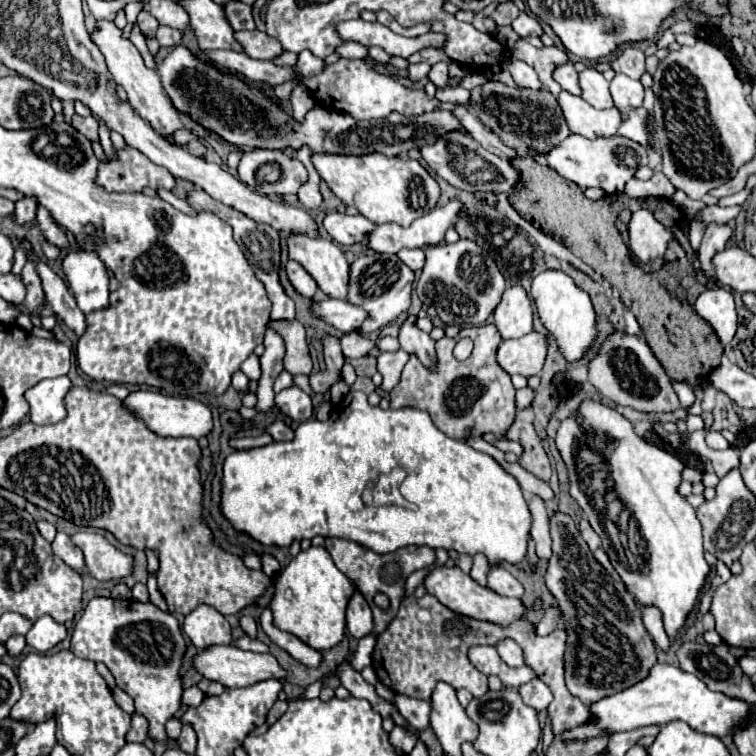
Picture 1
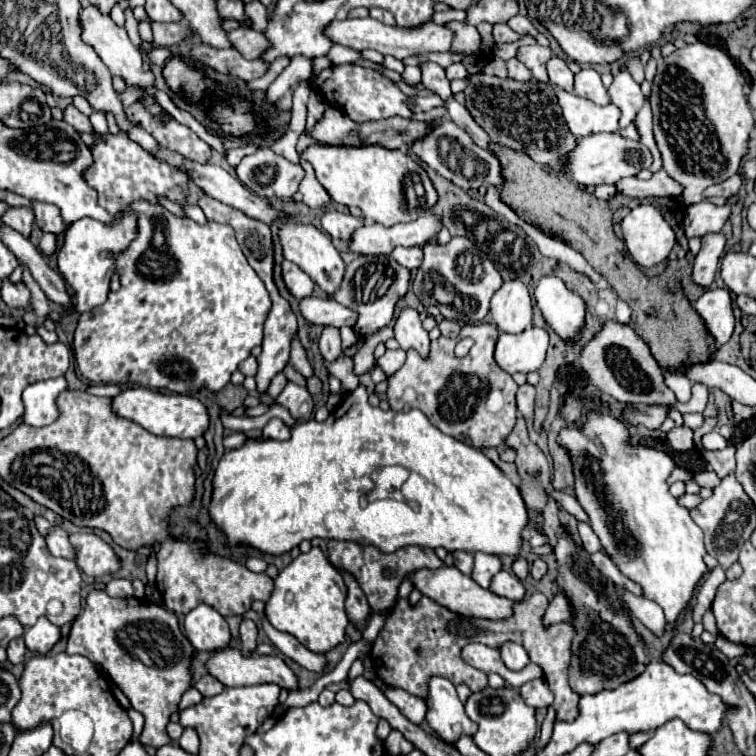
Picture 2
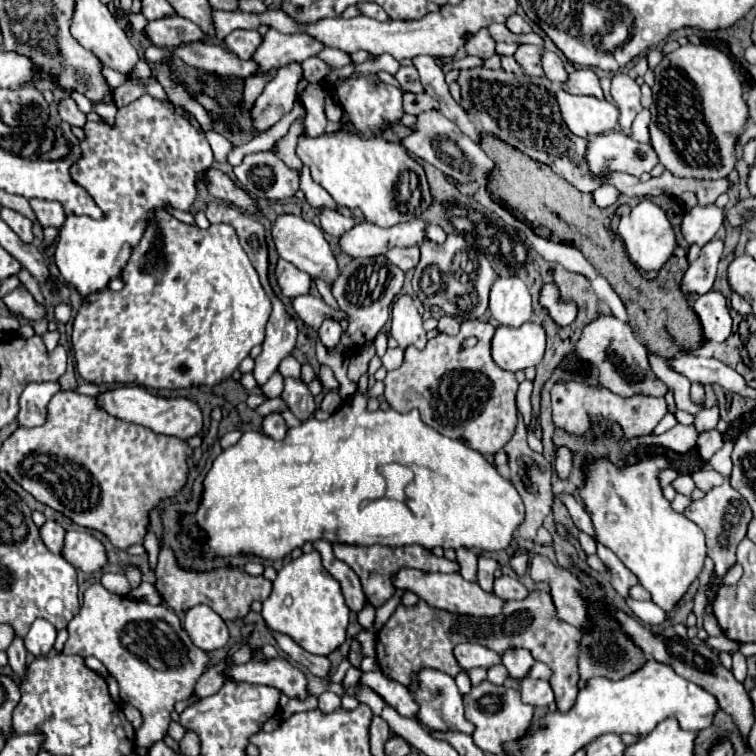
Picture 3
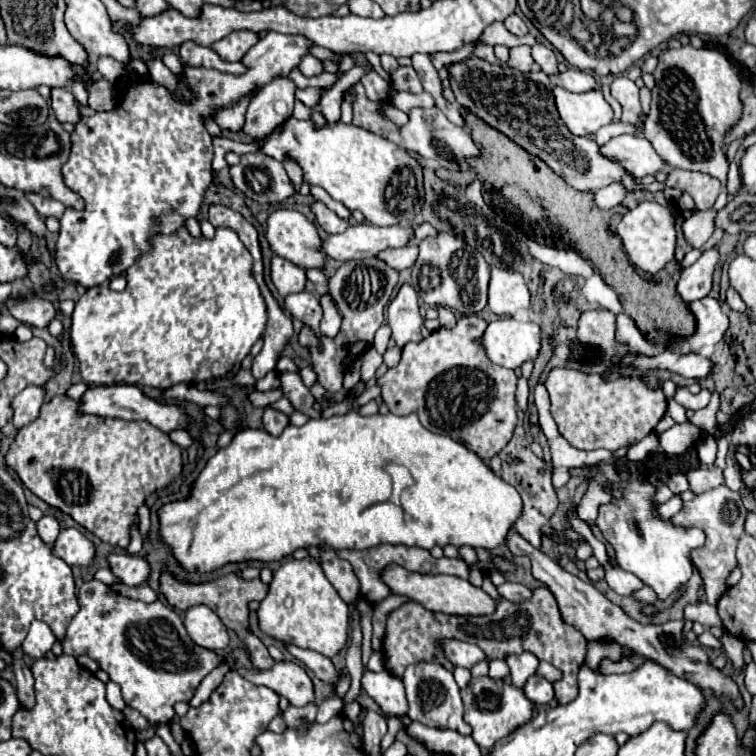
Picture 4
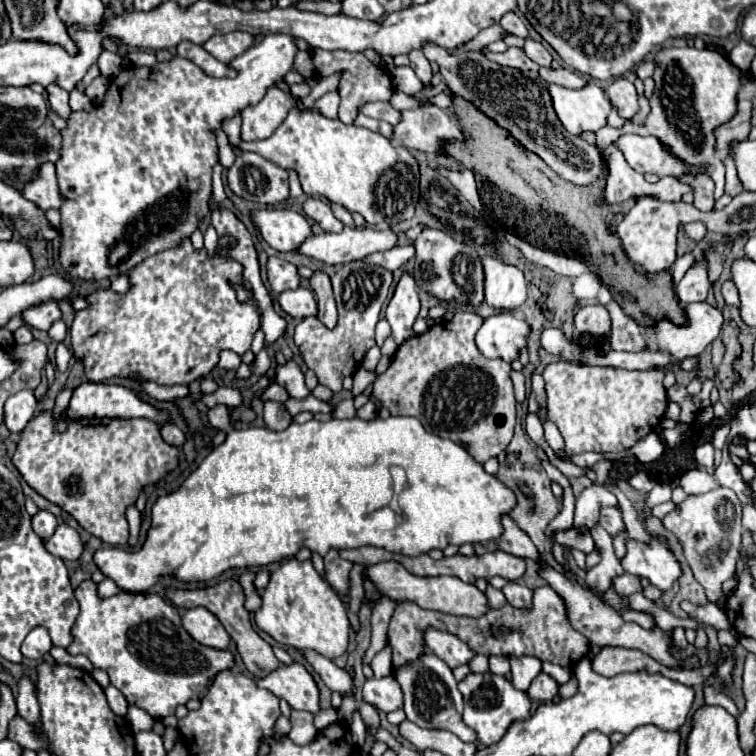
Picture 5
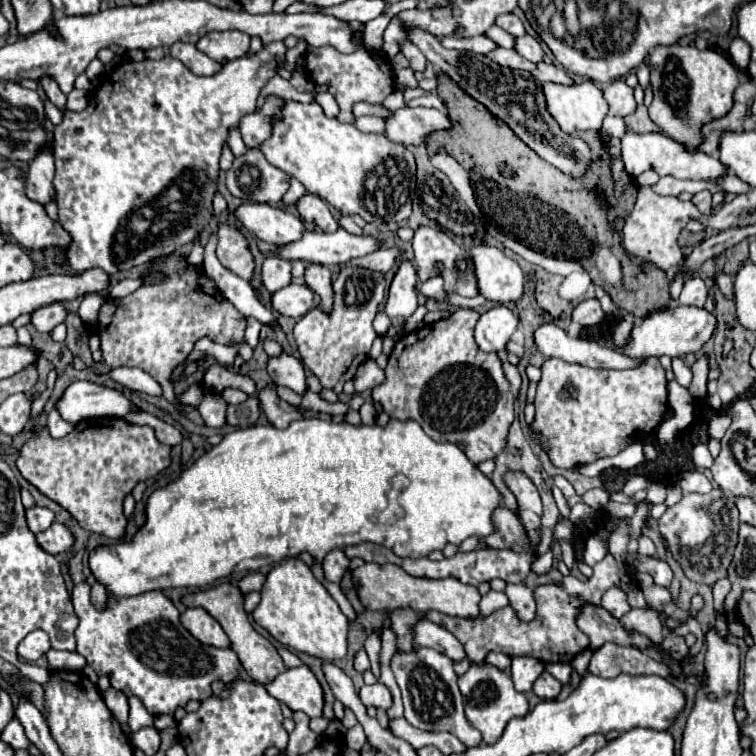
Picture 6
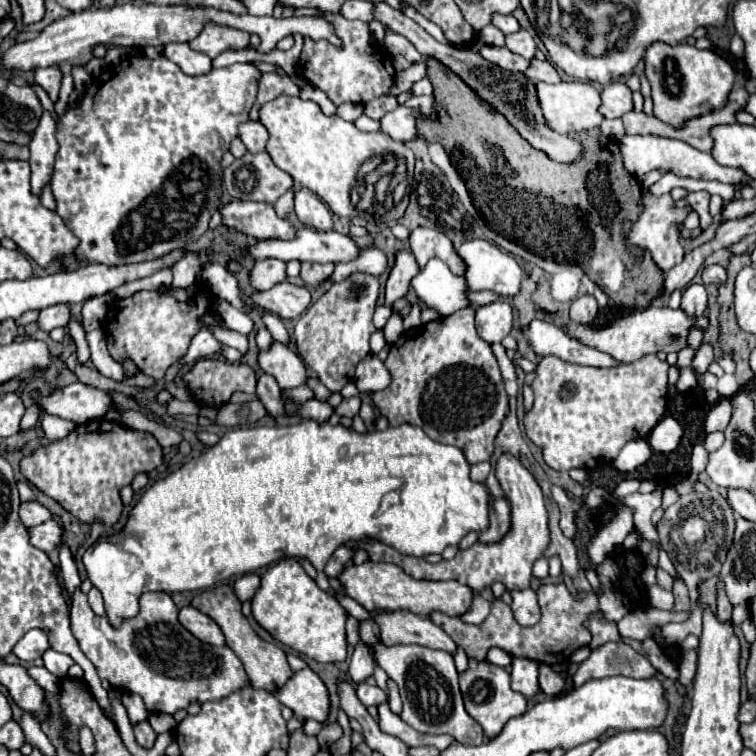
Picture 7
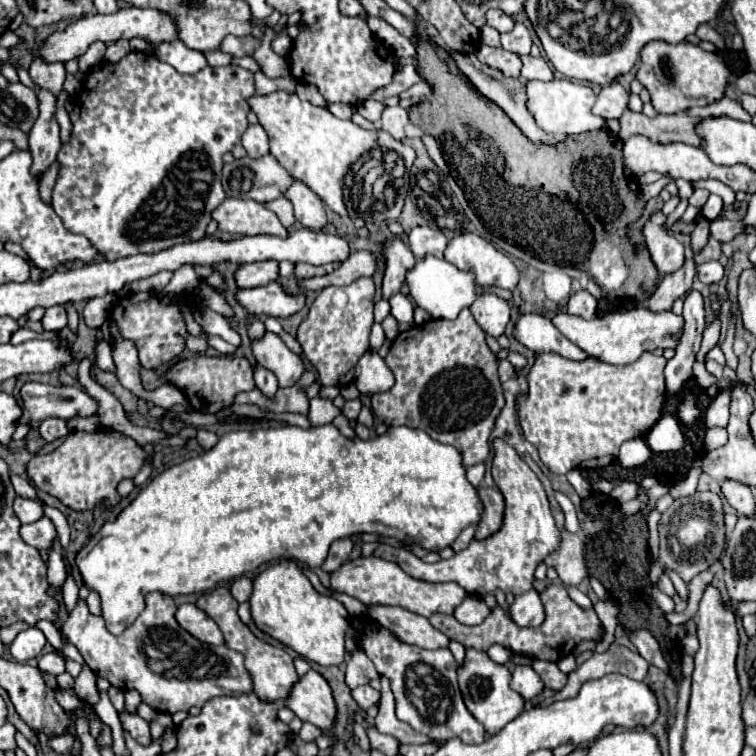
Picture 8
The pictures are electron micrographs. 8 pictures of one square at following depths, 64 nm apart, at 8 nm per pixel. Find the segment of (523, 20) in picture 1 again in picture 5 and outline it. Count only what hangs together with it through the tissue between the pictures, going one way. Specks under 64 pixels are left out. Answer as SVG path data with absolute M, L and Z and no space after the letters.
M514 12L504 14L502 20L500 20L500 26L502 26L506 32L516 34L516 36L520 36L520 38L526 38L526 36L528 36L528 30L526 30L524 22L522 22Z

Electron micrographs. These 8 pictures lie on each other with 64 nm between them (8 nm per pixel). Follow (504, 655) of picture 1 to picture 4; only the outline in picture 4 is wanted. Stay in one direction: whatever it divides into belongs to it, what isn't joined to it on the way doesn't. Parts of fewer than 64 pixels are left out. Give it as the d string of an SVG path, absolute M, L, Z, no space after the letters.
M530 652L512 654L512 656L506 658L506 662L510 666L510 678L512 678L512 684L516 688L524 688L526 680L530 676L534 676L536 674L536 668L538 668L538 660Z

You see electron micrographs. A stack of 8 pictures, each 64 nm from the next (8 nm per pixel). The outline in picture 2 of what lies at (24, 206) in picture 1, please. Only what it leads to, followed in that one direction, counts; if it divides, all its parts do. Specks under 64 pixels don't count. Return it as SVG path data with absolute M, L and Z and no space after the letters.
M8 208L2 216L2 222L20 232L24 238L28 238L34 224L34 214L30 208Z

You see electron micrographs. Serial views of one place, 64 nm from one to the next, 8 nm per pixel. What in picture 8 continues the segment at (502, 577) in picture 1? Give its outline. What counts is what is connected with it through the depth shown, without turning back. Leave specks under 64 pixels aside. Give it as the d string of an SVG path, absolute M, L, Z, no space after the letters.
M536 590L516 596L510 612L518 626L540 626L544 622L544 606L540 604L540 594Z

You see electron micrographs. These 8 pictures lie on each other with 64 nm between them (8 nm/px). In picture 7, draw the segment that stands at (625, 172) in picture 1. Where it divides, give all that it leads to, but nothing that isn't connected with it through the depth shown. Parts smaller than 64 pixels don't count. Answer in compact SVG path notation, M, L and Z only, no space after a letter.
M624 136L620 140L620 152L622 152L622 158L624 158L624 168L632 176L642 176L642 174L646 174L650 170L658 170L660 174L672 172L672 174L682 176L682 178L718 180L718 182L732 184L732 186L752 184L754 182L754 180L748 180L748 176L744 176L744 172L740 172L740 168L718 166L716 160L708 152L700 152L700 150L692 148L690 144L684 144L680 140L672 140L672 138L660 138L660 136Z

